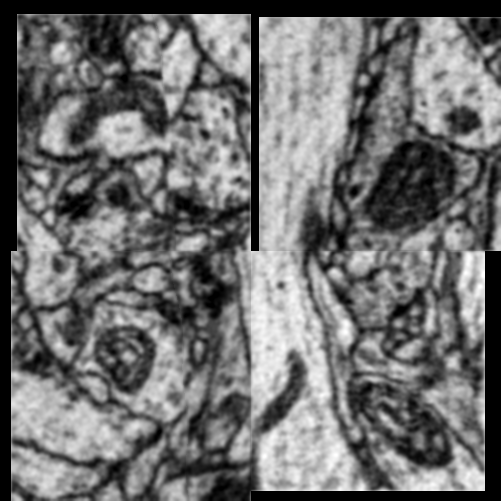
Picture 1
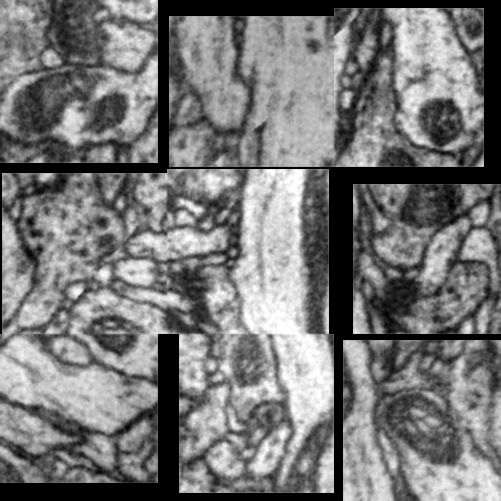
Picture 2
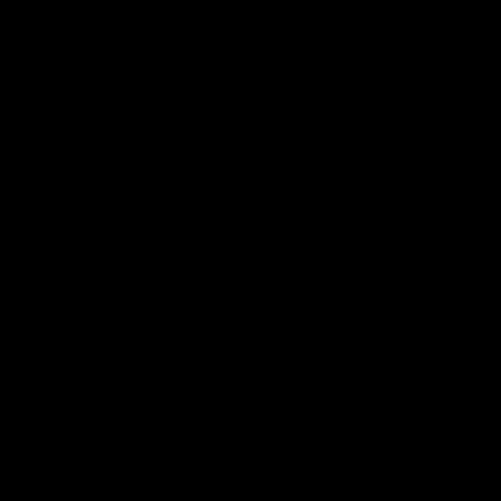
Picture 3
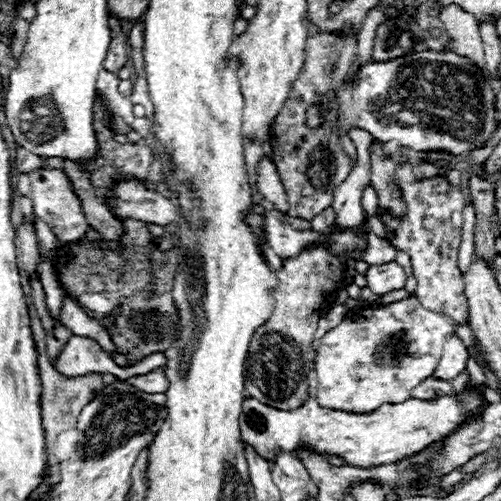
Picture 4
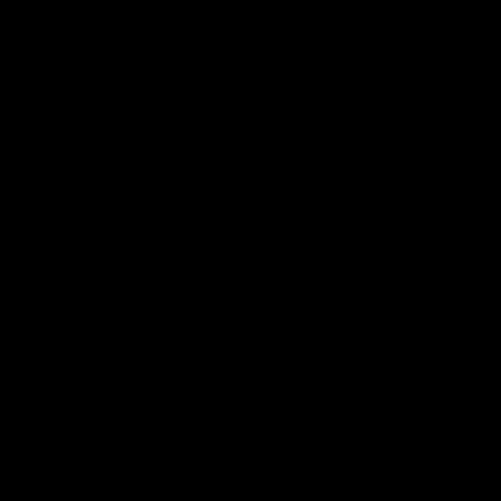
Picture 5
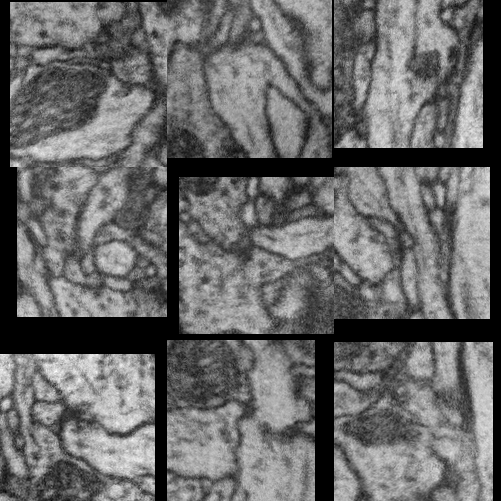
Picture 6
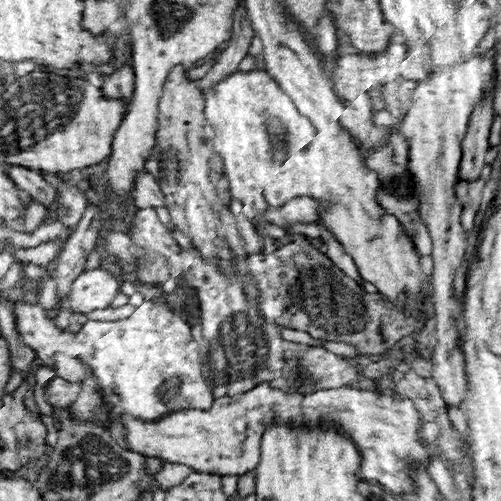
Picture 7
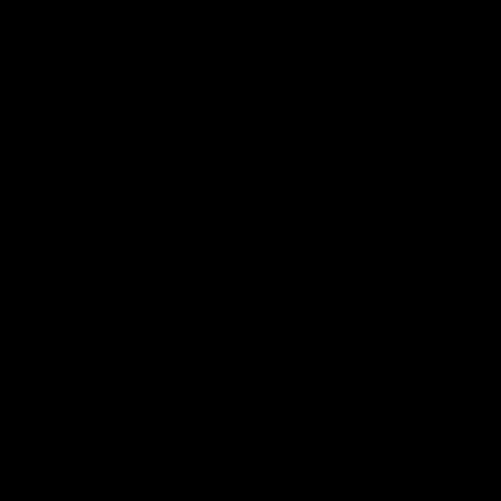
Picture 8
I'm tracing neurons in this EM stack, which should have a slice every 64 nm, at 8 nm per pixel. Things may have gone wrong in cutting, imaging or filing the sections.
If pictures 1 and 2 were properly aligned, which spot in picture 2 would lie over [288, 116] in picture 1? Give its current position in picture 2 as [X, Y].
[299, 108]

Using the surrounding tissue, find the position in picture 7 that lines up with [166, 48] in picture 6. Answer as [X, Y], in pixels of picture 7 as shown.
[149, 50]

